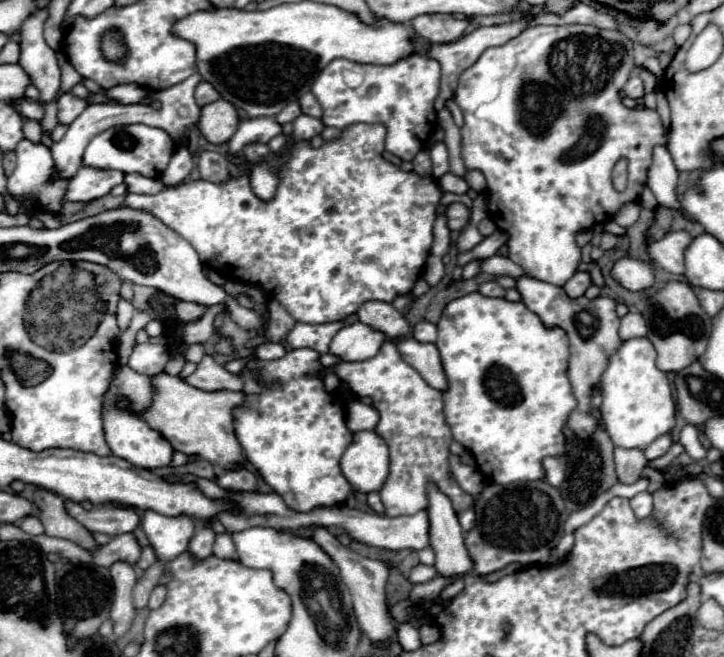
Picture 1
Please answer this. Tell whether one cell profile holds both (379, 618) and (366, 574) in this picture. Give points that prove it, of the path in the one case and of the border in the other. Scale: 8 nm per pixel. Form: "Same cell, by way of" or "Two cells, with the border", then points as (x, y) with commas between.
Same cell, by way of (368, 596)

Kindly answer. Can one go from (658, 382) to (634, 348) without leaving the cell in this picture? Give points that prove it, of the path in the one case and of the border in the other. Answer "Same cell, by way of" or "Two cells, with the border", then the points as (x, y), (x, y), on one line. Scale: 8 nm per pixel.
Same cell, by way of (634, 362)

